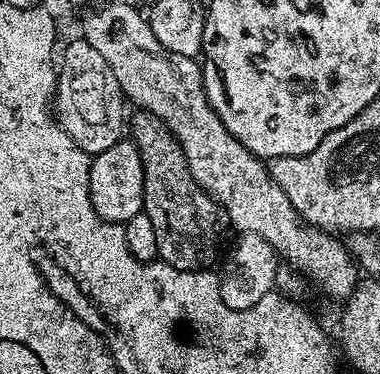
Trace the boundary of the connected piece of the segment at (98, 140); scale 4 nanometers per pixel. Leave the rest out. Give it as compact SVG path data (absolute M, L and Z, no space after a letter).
M83 36L71 41L63 52L58 65L56 95L62 102L69 117L64 125L69 135L85 154L94 156L108 150L125 134L125 97L121 85L111 71L107 60Z

